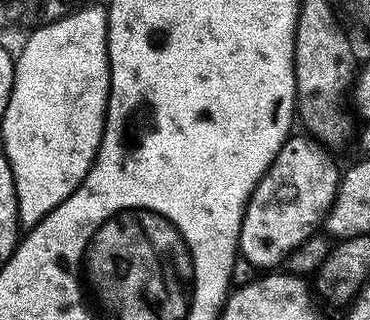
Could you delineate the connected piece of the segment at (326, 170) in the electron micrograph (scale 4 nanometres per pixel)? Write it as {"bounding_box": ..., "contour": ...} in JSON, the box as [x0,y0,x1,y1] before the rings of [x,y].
{"bounding_box":[239,134,342,269],"contour":[[[293,134],[258,181],[244,206],[239,254],[258,269],[276,269],[298,245],[317,234],[338,193],[342,174],[327,146],[307,134]]]}

